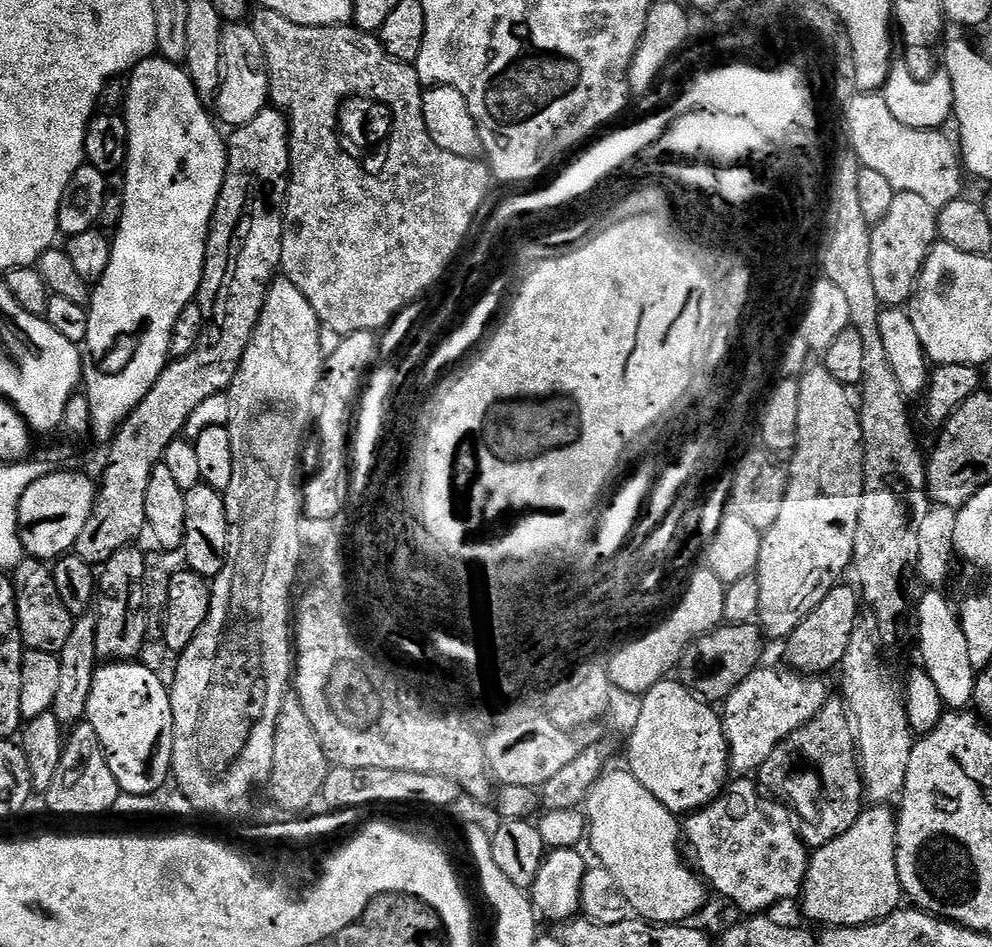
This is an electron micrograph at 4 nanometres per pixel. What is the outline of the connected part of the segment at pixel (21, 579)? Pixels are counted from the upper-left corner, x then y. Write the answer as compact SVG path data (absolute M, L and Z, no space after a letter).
M25 558L14 569L14 583L16 617L25 649L60 653L62 646L66 646L66 638L70 638L74 617L68 613L66 606L62 606L62 598L58 598L51 567L45 561Z

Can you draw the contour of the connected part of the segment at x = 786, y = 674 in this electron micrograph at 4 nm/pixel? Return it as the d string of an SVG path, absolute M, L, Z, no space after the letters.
M761 666L742 682L722 704L722 719L724 733L728 739L728 763L731 771L736 774L755 773L774 754L774 746L778 746L791 732L808 724L822 710L822 706L830 699L830 692L823 684L823 679L813 678L811 675L789 670L787 667L767 668Z

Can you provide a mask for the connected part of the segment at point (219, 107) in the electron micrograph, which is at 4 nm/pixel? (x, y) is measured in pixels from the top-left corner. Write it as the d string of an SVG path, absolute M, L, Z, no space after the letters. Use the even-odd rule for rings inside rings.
M239 23L228 24L225 27L222 34L222 58L224 62L220 88L216 91L214 101L217 112L215 115L221 125L228 124L229 129L241 128L246 126L246 122L254 122L254 118L258 118L258 114L262 114L262 110L269 107L270 82L266 54L252 27Z

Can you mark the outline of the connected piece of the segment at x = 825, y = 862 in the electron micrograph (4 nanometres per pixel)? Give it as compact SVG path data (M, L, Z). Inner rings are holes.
M888 806L865 807L854 826L846 830L846 834L826 842L811 853L802 889L802 901L804 900L805 914L810 919L817 920L820 926L861 928L863 924L873 924L876 920L894 914L901 907L902 893L896 865L897 813L890 809Z

